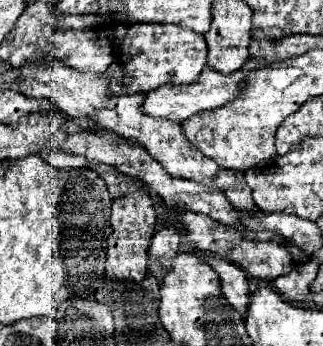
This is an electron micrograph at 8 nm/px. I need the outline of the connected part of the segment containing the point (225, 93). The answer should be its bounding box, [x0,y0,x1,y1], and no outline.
[142,60,264,122]

